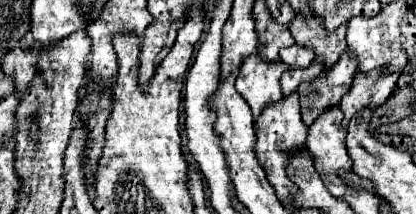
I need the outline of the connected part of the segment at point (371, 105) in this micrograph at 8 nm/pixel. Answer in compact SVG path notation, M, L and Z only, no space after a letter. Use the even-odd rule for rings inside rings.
M358 73L354 77L354 83L350 87L350 93L346 93L346 97L342 97L340 101L340 109L344 113L342 119L342 129L348 129L348 121L362 109L376 109L380 107L390 93L394 91L394 85L398 81L400 73L392 73L392 75L378 75L378 73Z

